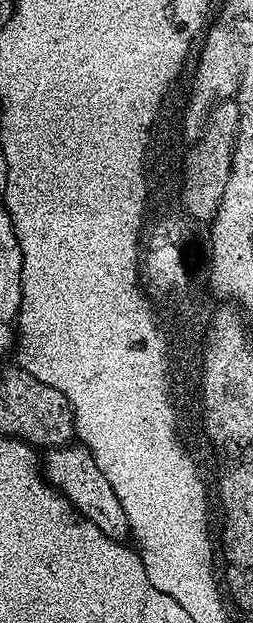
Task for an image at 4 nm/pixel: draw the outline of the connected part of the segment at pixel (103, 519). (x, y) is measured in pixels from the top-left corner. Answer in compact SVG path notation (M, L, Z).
M70 442L59 448L50 448L43 456L43 475L52 487L56 488L66 500L73 503L73 508L81 516L86 516L107 538L122 542L130 539L131 533L127 514L119 503L117 489L103 475L103 470L95 462L92 452L77 442Z

